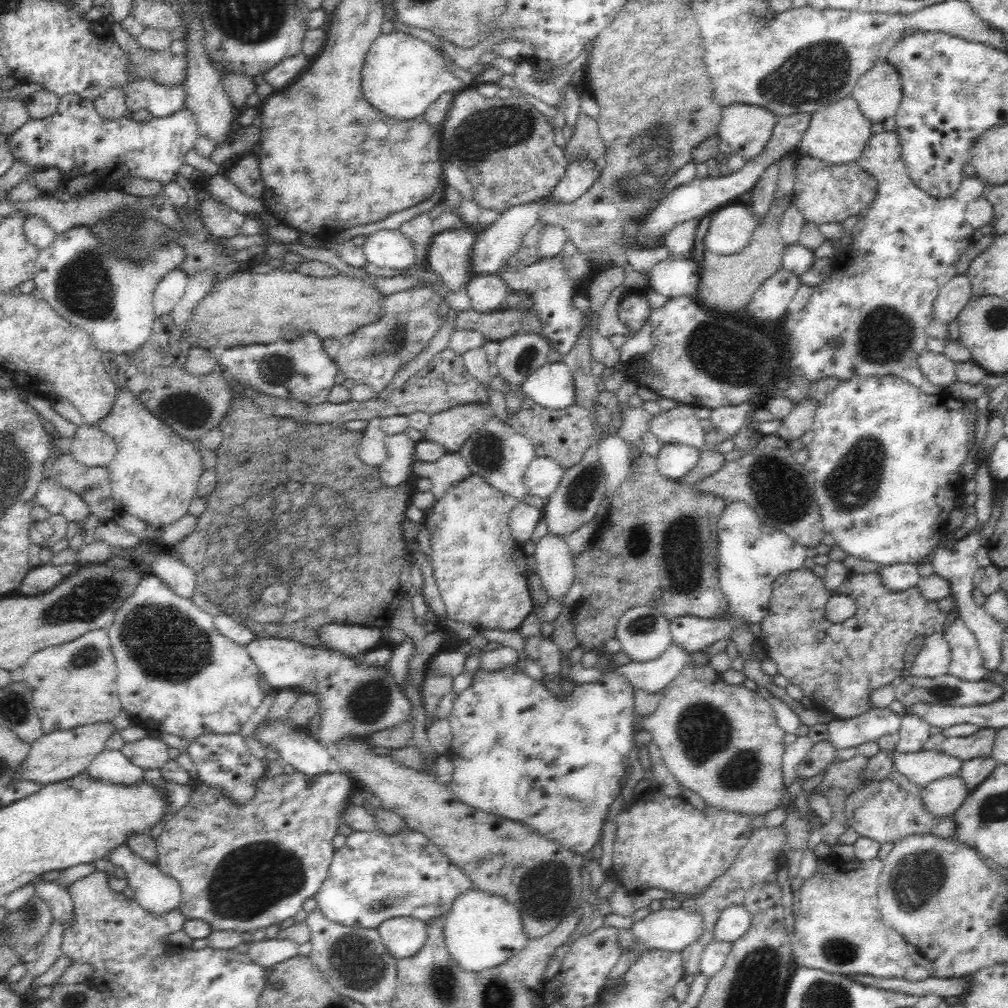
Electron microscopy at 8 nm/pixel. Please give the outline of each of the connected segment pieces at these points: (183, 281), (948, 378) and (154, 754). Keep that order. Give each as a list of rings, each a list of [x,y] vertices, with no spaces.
[[[174,268],[168,272],[157,283],[153,294],[154,315],[158,318],[171,315],[176,304],[182,299],[187,285],[188,277],[182,271]]]
[[[927,350],[924,354],[920,354],[918,363],[926,379],[932,384],[947,388],[957,382],[955,362],[945,354],[935,354]]]
[[[147,736],[138,742],[126,742],[121,752],[135,766],[144,770],[160,769],[172,759],[174,752],[158,737]]]

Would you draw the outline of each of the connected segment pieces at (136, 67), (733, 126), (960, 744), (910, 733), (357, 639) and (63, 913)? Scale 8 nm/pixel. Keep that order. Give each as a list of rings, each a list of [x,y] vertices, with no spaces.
[[[120,22],[110,24],[114,39],[128,51],[131,59],[131,72],[136,77],[152,77],[160,83],[170,85],[182,84],[186,75],[185,54],[178,57],[169,49],[164,52],[152,52],[139,47],[136,39],[122,27]]]
[[[733,102],[723,107],[716,135],[721,142],[731,146],[733,154],[750,162],[765,147],[775,124],[772,111],[762,106]]]
[[[979,728],[970,736],[946,737],[938,748],[945,754],[960,758],[962,761],[976,757],[991,757],[996,734],[998,729]]]
[[[903,714],[898,737],[897,753],[919,752],[931,736],[932,725],[916,714]]]
[[[331,622],[318,627],[316,638],[320,648],[358,658],[382,640],[382,631],[383,629],[377,626],[364,627]]]
[[[37,877],[32,884],[36,890],[35,896],[41,898],[49,906],[53,916],[60,919],[65,928],[73,919],[71,916],[73,904],[67,888],[57,882],[47,882],[40,877]]]

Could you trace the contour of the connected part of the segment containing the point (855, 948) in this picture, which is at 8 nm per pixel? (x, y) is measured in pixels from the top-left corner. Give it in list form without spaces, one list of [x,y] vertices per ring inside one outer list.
[[[817,857],[815,870],[810,878],[802,881],[798,912],[791,930],[793,961],[798,966],[819,968],[829,973],[846,976],[874,976],[880,980],[902,978],[906,970],[914,965],[908,953],[908,942],[887,925],[878,906],[878,886],[883,861],[873,858],[859,861],[856,858],[843,861],[840,857]]]

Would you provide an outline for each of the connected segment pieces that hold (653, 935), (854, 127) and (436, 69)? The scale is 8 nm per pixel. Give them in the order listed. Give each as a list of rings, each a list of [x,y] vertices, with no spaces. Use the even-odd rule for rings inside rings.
[[[658,909],[644,918],[636,919],[631,927],[632,934],[646,951],[681,951],[694,942],[702,932],[699,912]]]
[[[853,97],[833,102],[811,114],[806,132],[796,146],[797,152],[802,157],[817,158],[832,165],[856,161],[872,136],[871,125],[863,117]]]
[[[392,31],[381,34],[369,48],[361,70],[364,98],[376,110],[398,120],[412,120],[423,116],[429,106],[445,92],[459,93],[469,88],[446,64],[448,59],[428,43],[412,35]]]

